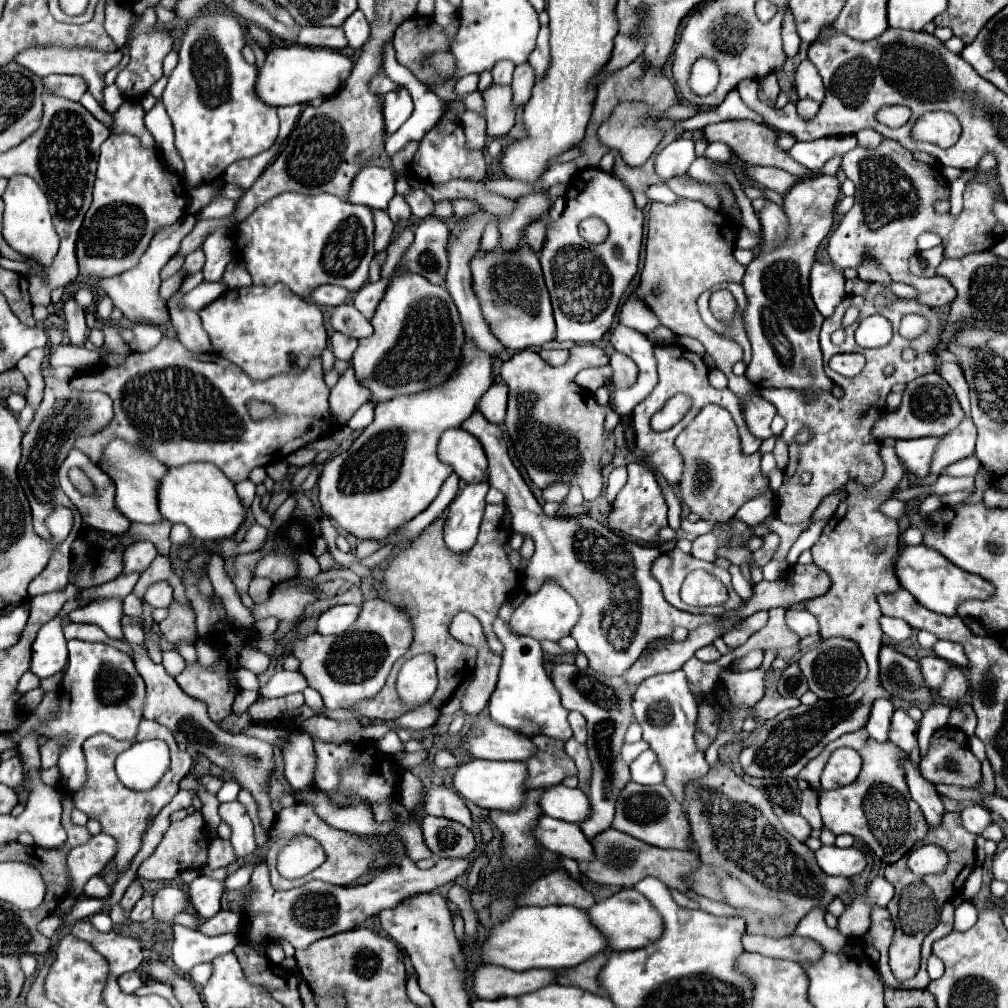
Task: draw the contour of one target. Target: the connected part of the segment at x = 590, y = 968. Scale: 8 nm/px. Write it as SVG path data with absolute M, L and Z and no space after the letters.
M601 952L599 956L591 956L591 960L585 960L583 964L579 964L575 968L559 970L557 972L557 984L563 984L563 986L579 986L583 990L601 994L601 988L597 984L597 972L605 964L605 960L607 960L607 954Z

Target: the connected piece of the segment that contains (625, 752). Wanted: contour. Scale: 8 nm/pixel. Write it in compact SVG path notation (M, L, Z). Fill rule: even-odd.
M641 740L641 742L635 742L635 744L623 744L621 748L621 756L623 756L623 762L625 764L631 764L643 750L647 750L649 746Z

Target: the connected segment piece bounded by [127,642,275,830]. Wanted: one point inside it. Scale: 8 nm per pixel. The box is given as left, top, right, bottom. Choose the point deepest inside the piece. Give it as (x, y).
(250, 759)

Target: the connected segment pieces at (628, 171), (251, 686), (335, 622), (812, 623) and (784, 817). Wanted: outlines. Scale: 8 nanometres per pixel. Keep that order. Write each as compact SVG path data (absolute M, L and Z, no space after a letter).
M615 152L615 164L612 172L629 186L629 190L635 196L635 204L639 208L643 208L649 202L649 198L647 198L649 186L665 184L665 180L659 180L659 176L655 176L655 162L653 160L655 160L655 156L651 156L643 166L633 168L633 166L625 164L621 155Z
M239 668L235 676L240 689L259 690L259 681L253 672L244 668Z
M355 604L333 606L319 616L317 632L319 634L341 634L355 622L357 614L359 614L359 606Z
M787 610L785 614L785 624L787 628L791 628L791 632L795 632L801 640L807 636L817 636L819 634L819 622L815 620L815 616L807 610Z
M781 814L779 816L779 820L781 820L781 824L783 824L783 828L787 828L787 832L791 832L797 840L805 840L807 836L809 836L809 832L811 832L811 826L807 824L807 820L803 818L803 816L799 816L799 814Z

